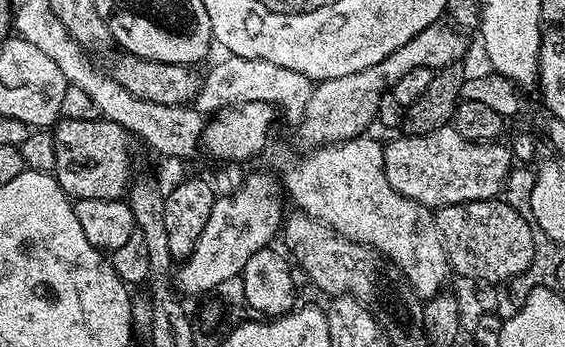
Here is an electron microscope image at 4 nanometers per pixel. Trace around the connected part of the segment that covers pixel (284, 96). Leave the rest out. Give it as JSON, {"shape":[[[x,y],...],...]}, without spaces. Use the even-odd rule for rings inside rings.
{"shape":[[[225,56],[222,62],[210,68],[209,75],[204,75],[201,88],[197,91],[195,109],[200,114],[213,116],[240,103],[265,101],[275,106],[282,115],[285,113],[287,121],[297,124],[305,114],[314,85],[312,78],[291,72],[291,68],[279,68],[279,64],[271,64],[267,60]]]}

